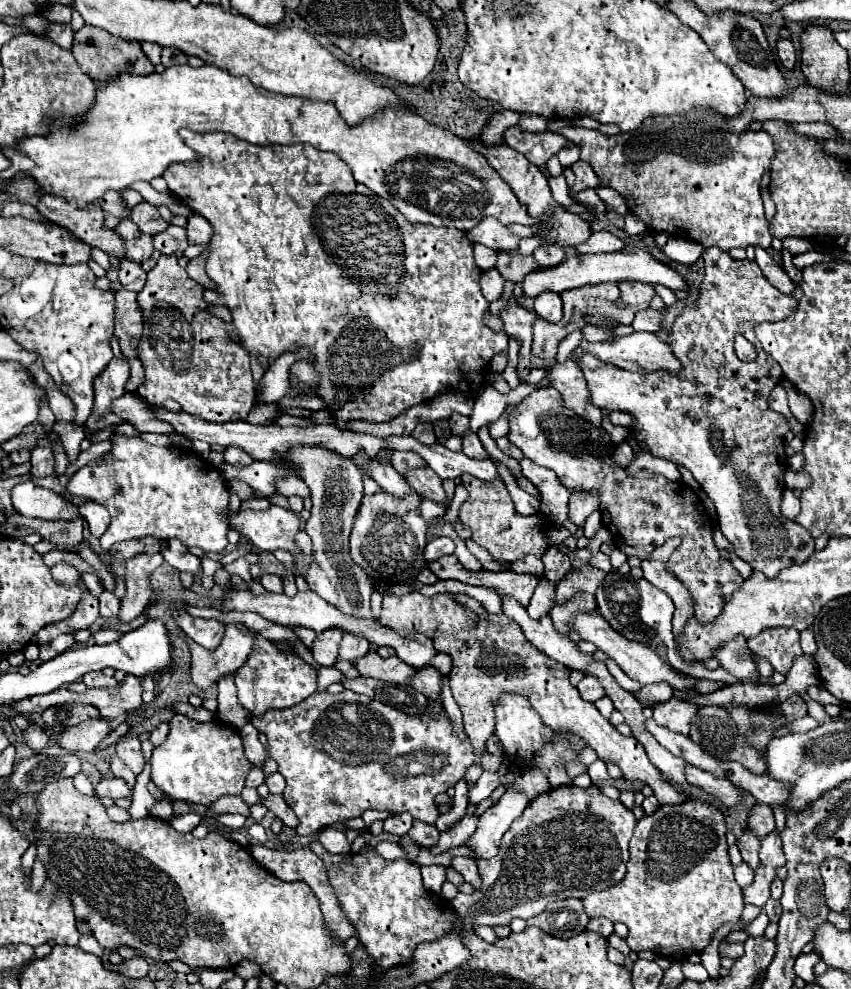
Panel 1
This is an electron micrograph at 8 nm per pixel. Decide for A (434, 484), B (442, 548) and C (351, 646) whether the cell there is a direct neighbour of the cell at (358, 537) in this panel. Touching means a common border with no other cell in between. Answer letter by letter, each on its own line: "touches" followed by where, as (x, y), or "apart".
A: touches (417, 493)
B: touches (423, 552)
C: apart

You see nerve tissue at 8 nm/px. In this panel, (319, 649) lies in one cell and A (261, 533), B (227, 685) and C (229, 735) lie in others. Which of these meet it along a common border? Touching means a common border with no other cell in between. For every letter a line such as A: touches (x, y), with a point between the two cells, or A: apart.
A: apart
B: apart
C: apart

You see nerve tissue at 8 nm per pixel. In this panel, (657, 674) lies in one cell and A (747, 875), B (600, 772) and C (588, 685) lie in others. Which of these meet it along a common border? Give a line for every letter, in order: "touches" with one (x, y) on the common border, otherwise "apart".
A: apart
B: apart
C: apart

